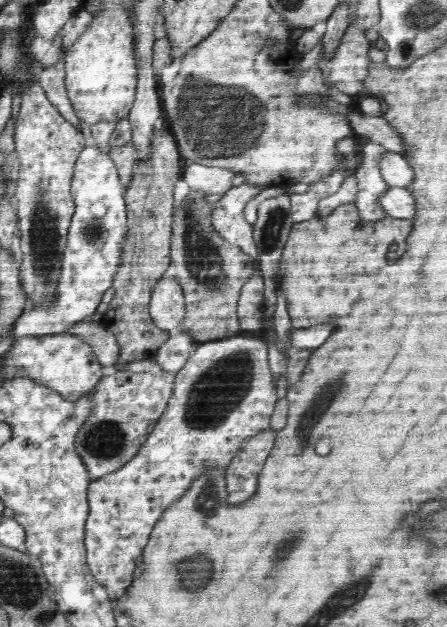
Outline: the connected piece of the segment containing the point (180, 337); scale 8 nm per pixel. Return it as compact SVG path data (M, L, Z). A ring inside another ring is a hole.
M176 330L156 351L156 363L163 371L177 373L190 358L191 345L197 343L189 332Z

